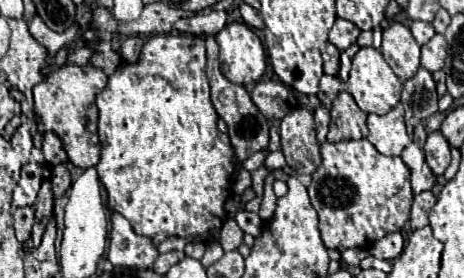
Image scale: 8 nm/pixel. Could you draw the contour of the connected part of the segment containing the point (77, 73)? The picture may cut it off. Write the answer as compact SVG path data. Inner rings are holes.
M64 64L56 70L52 70L44 82L40 82L34 88L34 110L40 114L38 132L52 130L60 136L64 142L64 148L68 152L68 158L72 164L80 168L96 166L100 160L100 140L98 140L98 108L94 104L94 98L98 92L104 90L104 84L108 82L108 76L102 68L96 68L92 64L86 66L74 66Z

